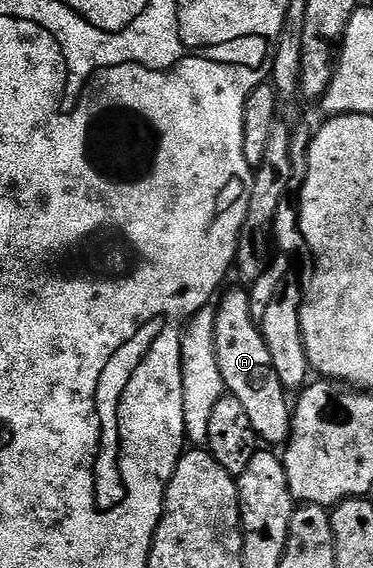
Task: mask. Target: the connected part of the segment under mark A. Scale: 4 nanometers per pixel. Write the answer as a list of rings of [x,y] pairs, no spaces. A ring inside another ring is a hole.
[[[245,287],[235,288],[223,301],[217,304],[217,326],[215,327],[215,345],[217,346],[217,366],[221,366],[221,378],[223,387],[233,398],[241,401],[241,407],[249,414],[249,422],[253,422],[253,430],[264,445],[286,445],[291,437],[291,413],[292,405],[287,404],[288,389],[283,387],[281,378],[277,378],[277,370],[273,370],[273,357],[269,355],[269,346],[265,346],[265,338],[260,325],[253,314],[251,305],[251,293]]]

